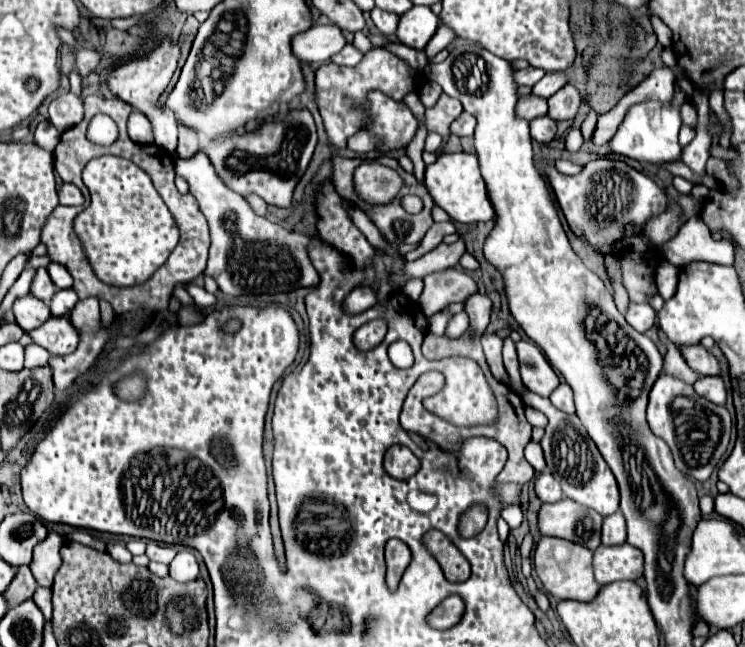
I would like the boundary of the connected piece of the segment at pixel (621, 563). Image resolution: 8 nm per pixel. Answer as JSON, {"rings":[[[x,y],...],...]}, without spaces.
{"rings":[[[599,546],[593,556],[595,580],[609,584],[617,580],[637,580],[643,576],[643,554],[635,546]]]}

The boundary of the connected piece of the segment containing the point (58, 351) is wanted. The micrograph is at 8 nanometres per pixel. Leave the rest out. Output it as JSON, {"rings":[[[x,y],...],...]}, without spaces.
{"rings":[[[51,316],[43,326],[35,328],[27,334],[31,336],[31,340],[35,344],[43,346],[53,356],[71,354],[79,344],[79,334],[67,316],[61,316],[61,318]]]}

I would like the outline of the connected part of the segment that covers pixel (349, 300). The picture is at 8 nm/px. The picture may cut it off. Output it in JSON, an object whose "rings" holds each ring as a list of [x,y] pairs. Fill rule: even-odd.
{"rings":[[[361,286],[361,288],[355,288],[345,298],[345,310],[349,314],[357,314],[357,312],[363,312],[363,310],[371,308],[375,302],[377,302],[377,292],[367,288],[367,286]]]}

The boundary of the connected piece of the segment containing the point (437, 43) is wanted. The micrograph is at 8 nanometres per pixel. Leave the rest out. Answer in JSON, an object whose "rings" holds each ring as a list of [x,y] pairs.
{"rings":[[[439,24],[439,30],[435,32],[435,36],[433,36],[433,40],[425,46],[425,52],[427,52],[427,56],[429,58],[433,58],[437,52],[441,52],[441,50],[445,50],[453,40],[455,40],[457,36],[455,36],[455,32],[449,28],[449,26],[443,26],[443,24]]]}

